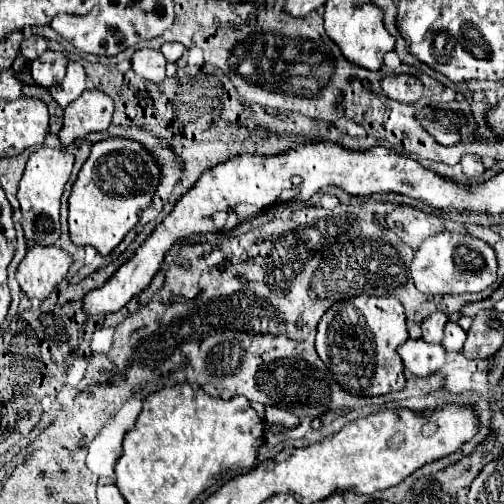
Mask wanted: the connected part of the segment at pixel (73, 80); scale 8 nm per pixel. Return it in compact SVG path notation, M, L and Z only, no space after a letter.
M70 62L68 64L68 72L64 76L64 80L56 86L50 88L54 100L66 108L74 98L78 98L82 92L86 90L86 72L82 68L82 64L78 62Z

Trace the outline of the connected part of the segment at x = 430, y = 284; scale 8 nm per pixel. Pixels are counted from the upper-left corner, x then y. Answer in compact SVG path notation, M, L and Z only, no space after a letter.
M448 230L432 238L426 238L422 246L416 250L414 260L410 264L414 284L424 294L482 292L494 284L496 272L498 272L496 252L484 240L478 240L470 234L456 234Z

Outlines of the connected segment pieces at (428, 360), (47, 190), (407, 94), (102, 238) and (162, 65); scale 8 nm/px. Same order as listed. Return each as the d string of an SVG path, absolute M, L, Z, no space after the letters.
M408 340L398 348L398 354L404 362L406 372L414 374L414 376L430 376L434 372L438 372L444 364L446 364L446 350L440 344L428 344L424 340Z
M40 148L34 154L30 154L16 196L22 208L20 224L30 244L52 246L60 240L60 198L64 192L64 184L70 178L72 164L74 164L74 156L66 150Z
M388 74L380 80L380 86L386 96L406 104L412 104L422 96L422 82L412 74Z
M108 138L108 140L100 140L92 146L92 152L88 156L88 160L84 162L74 186L72 186L72 194L68 198L70 202L70 216L68 216L68 224L70 224L70 240L76 246L94 246L102 256L110 254L120 242L122 238L136 226L136 220L140 218L138 214L142 210L146 210L152 202L154 190L160 184L160 164L156 158L150 158L146 148L132 138Z
M140 48L134 52L132 56L132 70L150 82L160 84L166 78L166 58L160 50L152 50L152 48Z

